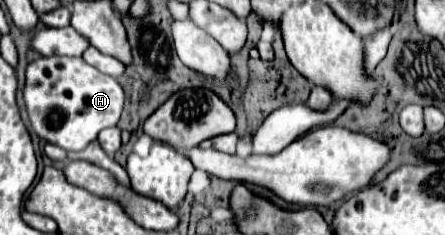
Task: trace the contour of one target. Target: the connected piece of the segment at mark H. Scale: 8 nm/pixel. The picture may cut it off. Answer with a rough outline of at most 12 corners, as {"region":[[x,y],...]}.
{"region":[[82,57],[28,63],[36,135],[80,151],[114,127],[124,91]]}

